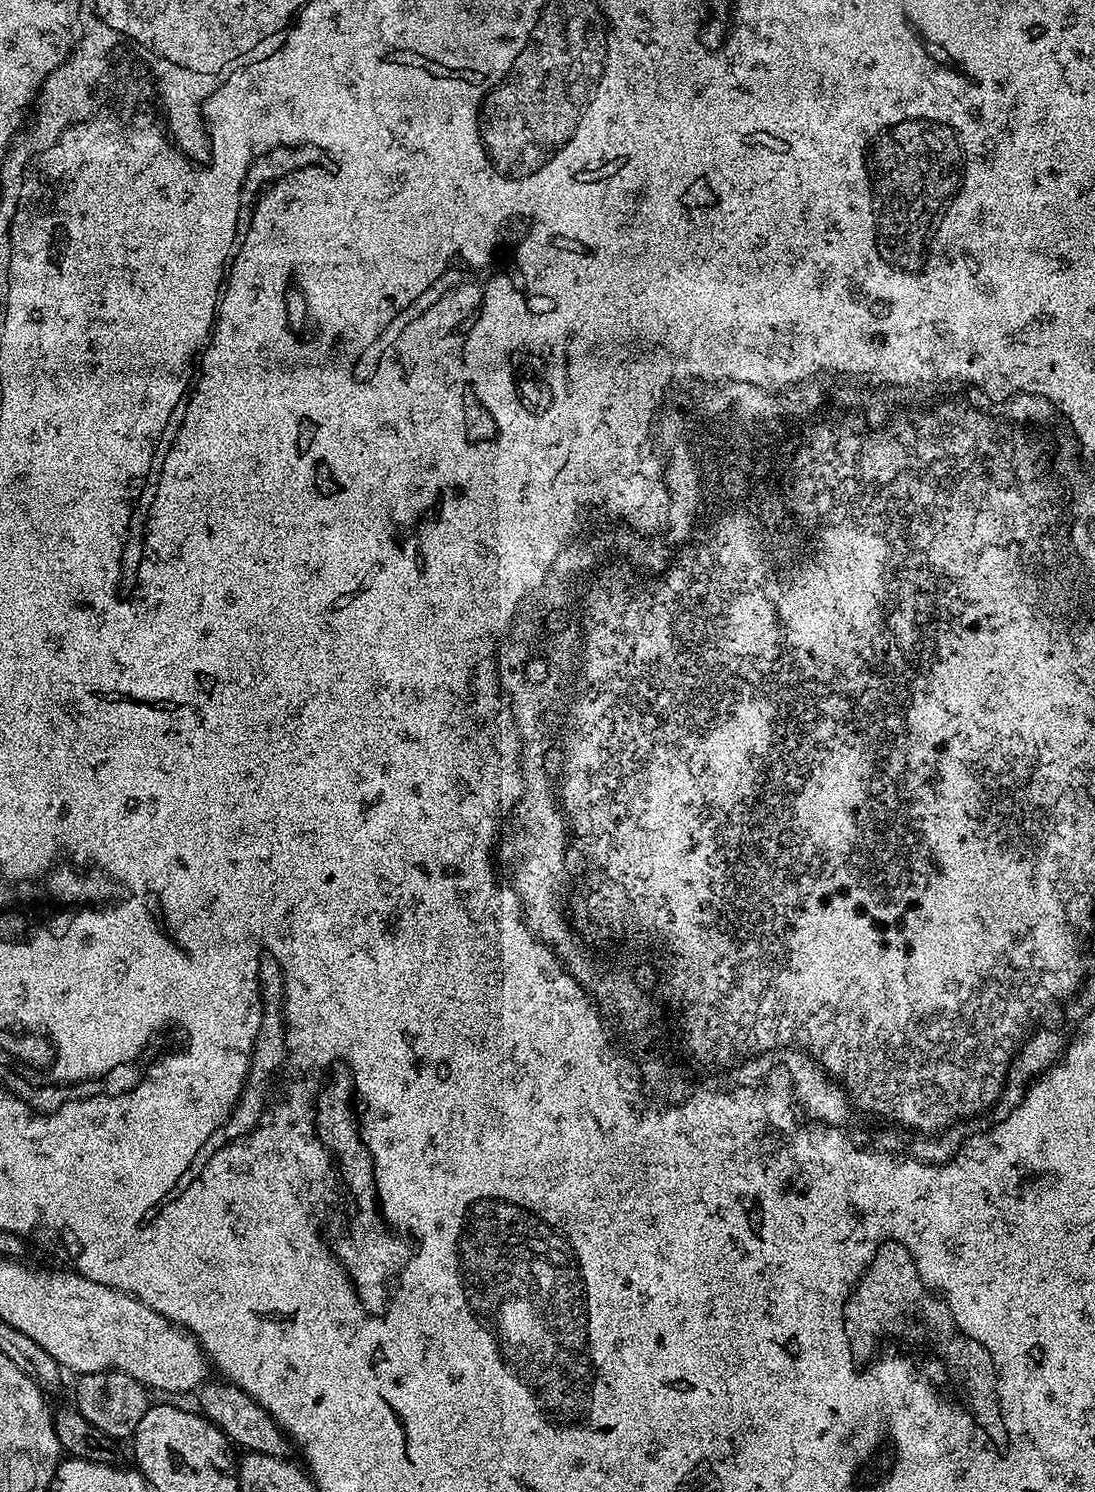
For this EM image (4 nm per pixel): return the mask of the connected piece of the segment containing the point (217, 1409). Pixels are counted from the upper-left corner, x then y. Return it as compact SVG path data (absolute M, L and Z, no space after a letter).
M212 1378L199 1389L199 1396L198 1408L204 1419L216 1425L235 1447L237 1444L244 1452L283 1457L289 1455L290 1441L278 1426L276 1419L258 1401L244 1393L237 1384L229 1384L220 1378Z

